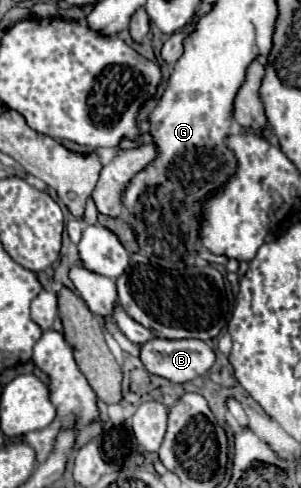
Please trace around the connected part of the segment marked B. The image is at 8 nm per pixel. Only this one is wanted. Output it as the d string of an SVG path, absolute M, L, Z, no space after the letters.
M153 337L141 345L141 361L153 375L173 383L187 383L205 375L215 363L213 349L199 339L168 340Z

